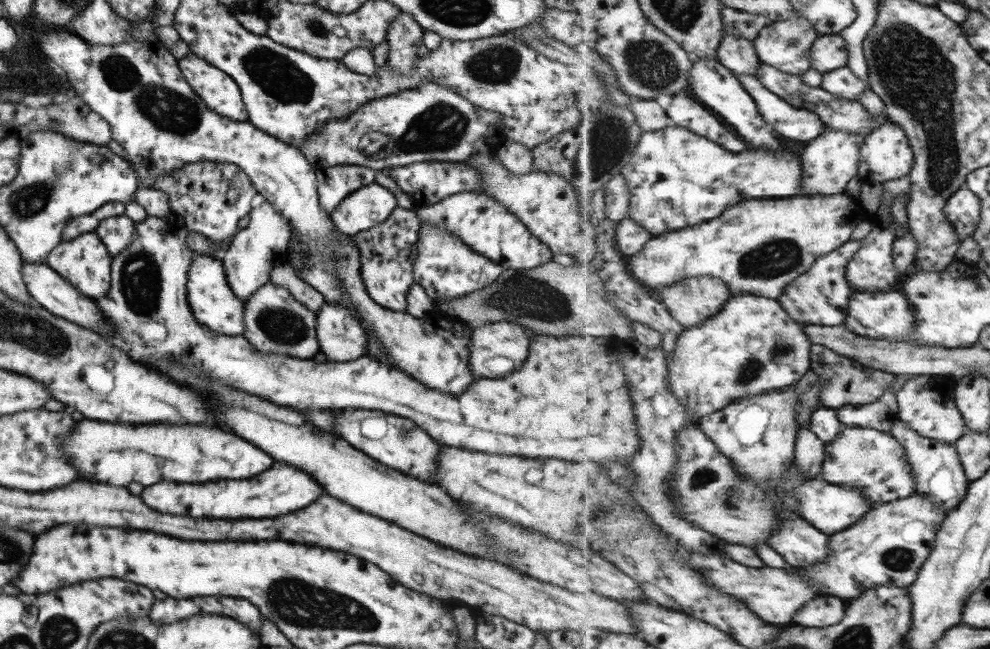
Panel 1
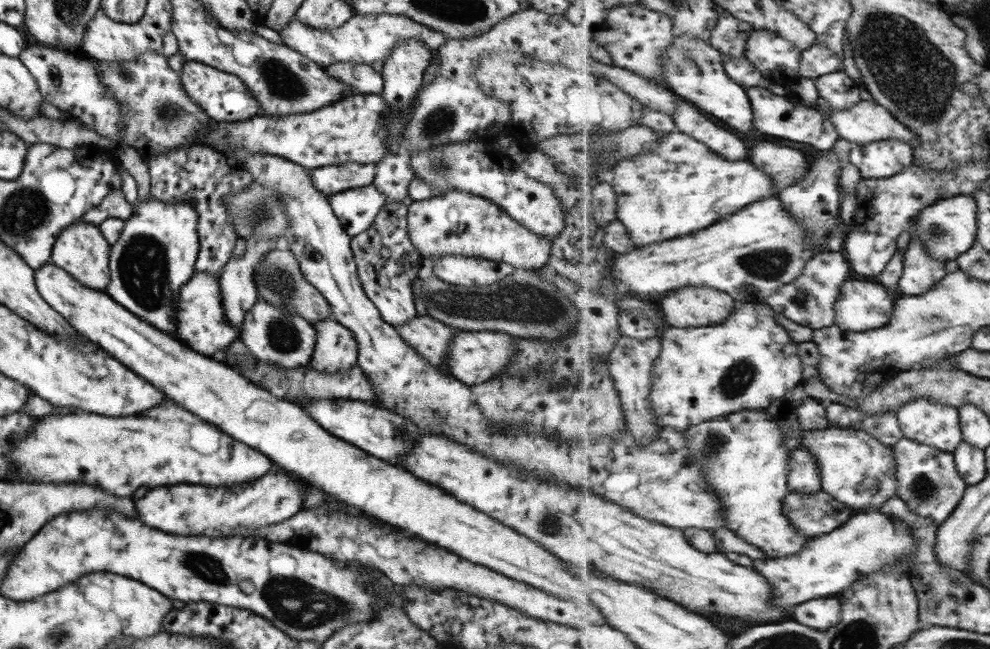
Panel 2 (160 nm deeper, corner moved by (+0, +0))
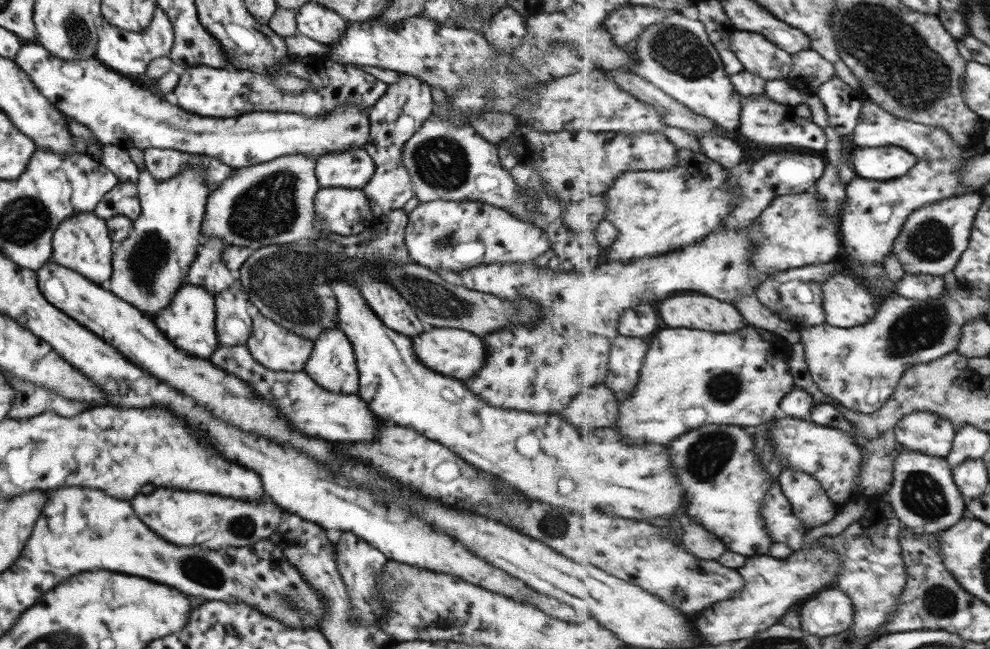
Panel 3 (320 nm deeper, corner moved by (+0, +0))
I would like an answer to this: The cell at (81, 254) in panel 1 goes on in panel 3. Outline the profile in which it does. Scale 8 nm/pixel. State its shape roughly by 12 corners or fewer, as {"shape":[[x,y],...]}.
{"shape":[[93,211],[61,221],[50,260],[105,286],[114,244]]}

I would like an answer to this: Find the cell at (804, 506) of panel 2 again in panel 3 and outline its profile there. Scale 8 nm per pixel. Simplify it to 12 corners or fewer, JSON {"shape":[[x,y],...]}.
{"shape":[[774,482],[763,506],[769,535],[794,551],[809,534]]}

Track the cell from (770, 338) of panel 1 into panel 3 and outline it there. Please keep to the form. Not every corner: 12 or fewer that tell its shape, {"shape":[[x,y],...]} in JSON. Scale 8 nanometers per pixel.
{"shape":[[663,326],[624,442],[769,423],[796,389],[792,344]]}

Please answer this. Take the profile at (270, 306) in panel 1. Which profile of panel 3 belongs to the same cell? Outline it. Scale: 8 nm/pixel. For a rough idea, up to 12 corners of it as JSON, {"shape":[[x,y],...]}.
{"shape":[[251,314],[246,347],[274,371],[299,372],[312,341]]}

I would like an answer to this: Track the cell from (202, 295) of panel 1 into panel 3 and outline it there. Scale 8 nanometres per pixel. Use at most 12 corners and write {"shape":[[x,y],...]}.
{"shape":[[182,284],[152,321],[173,346],[207,359],[219,348],[214,297]]}

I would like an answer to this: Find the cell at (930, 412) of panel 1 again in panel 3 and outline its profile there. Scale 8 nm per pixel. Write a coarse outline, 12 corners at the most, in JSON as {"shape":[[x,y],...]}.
{"shape":[[917,411],[895,431],[905,448],[948,458],[958,429]]}

